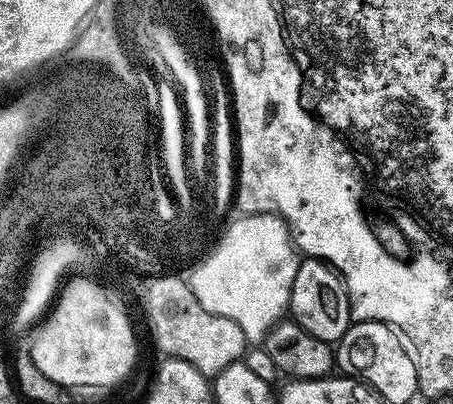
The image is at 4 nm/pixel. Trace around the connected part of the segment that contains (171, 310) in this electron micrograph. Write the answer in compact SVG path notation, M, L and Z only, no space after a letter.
M158 275L146 289L146 321L149 336L163 349L166 357L178 357L181 361L192 363L205 375L217 375L222 369L228 368L234 362L241 362L248 349L244 331L232 323L232 319L224 319L220 315L212 315L212 311L204 311L185 280L178 275Z

